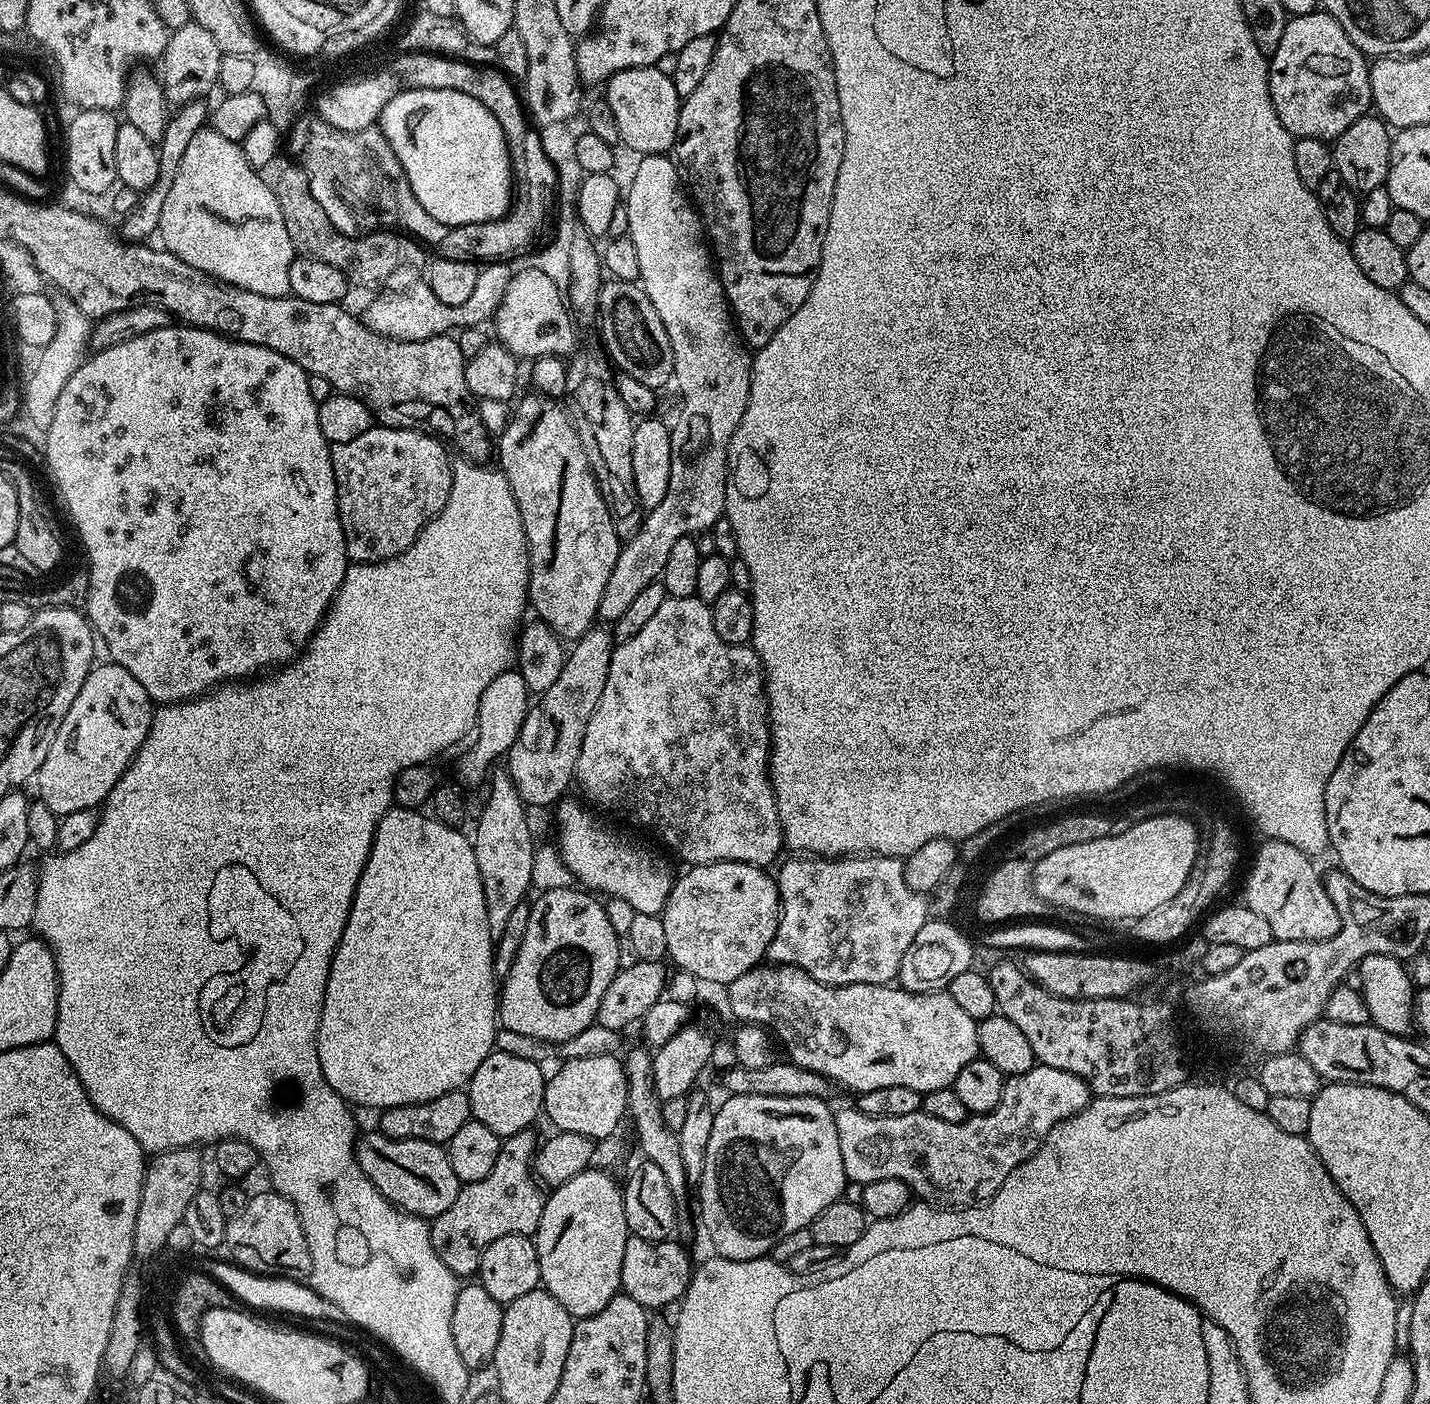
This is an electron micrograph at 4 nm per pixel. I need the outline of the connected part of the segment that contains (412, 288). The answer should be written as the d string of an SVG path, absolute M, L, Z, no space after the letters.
M488 262L480 268L478 283L474 285L474 291L470 298L462 302L462 306L446 306L439 298L434 298L434 290L430 290L427 279L420 276L412 268L401 267L392 273L390 285L396 292L384 292L376 296L368 304L368 309L362 313L365 326L374 330L380 336L388 336L392 340L405 340L406 342L418 342L426 338L443 336L451 333L451 328L463 330L484 326L495 317L498 306L506 294L506 286L512 281L513 269L508 269L507 263Z

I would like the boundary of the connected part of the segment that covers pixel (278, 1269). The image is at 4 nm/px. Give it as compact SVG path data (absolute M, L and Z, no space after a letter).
M265 1190L249 1199L248 1205L237 1217L229 1219L226 1248L232 1251L231 1259L241 1268L251 1272L265 1274L283 1274L291 1280L303 1281L311 1277L312 1259L310 1246L306 1242L306 1234L302 1230L302 1222L298 1218L298 1210L284 1196L277 1192Z

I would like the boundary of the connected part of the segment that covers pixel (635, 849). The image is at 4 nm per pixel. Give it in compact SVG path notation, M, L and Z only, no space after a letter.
M561 799L558 804L558 809L560 808L558 851L573 877L593 893L605 892L606 895L629 904L633 913L660 916L674 883L674 872L668 869L667 862L662 857L647 852L642 845L627 840L622 833L607 828L602 821L595 820L578 801L568 799Z

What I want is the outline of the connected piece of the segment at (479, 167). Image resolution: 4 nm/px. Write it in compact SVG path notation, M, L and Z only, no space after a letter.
M408 86L397 91L396 97L381 111L378 123L384 136L389 140L394 154L397 155L398 162L401 163L407 189L414 192L418 202L422 202L426 214L438 218L438 222L448 225L449 229L462 227L464 224L485 224L491 220L501 220L503 216L509 215L514 199L514 156L510 151L510 141L506 138L498 118L494 118L494 114L482 110L478 98L470 98L470 94L462 94L458 90L434 90L433 88Z

